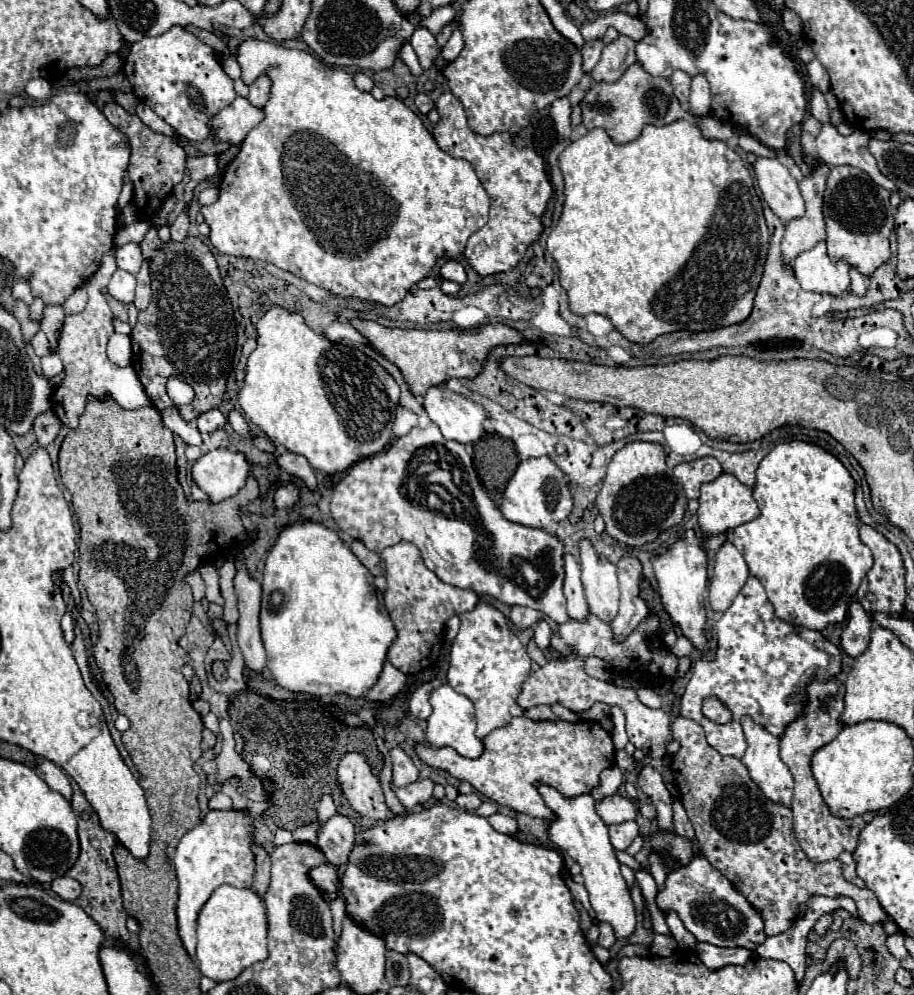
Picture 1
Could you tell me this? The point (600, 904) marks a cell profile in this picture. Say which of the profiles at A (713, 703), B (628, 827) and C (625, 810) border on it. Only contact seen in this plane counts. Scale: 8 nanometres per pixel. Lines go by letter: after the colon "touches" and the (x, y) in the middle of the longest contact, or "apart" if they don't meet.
A: apart
B: touches (609, 838)
C: touches (599, 816)

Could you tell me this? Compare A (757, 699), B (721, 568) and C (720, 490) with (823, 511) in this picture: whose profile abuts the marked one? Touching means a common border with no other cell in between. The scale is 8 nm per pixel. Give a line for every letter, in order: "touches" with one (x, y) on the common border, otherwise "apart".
A: touches (774, 609)
B: touches (741, 555)
C: touches (753, 518)

